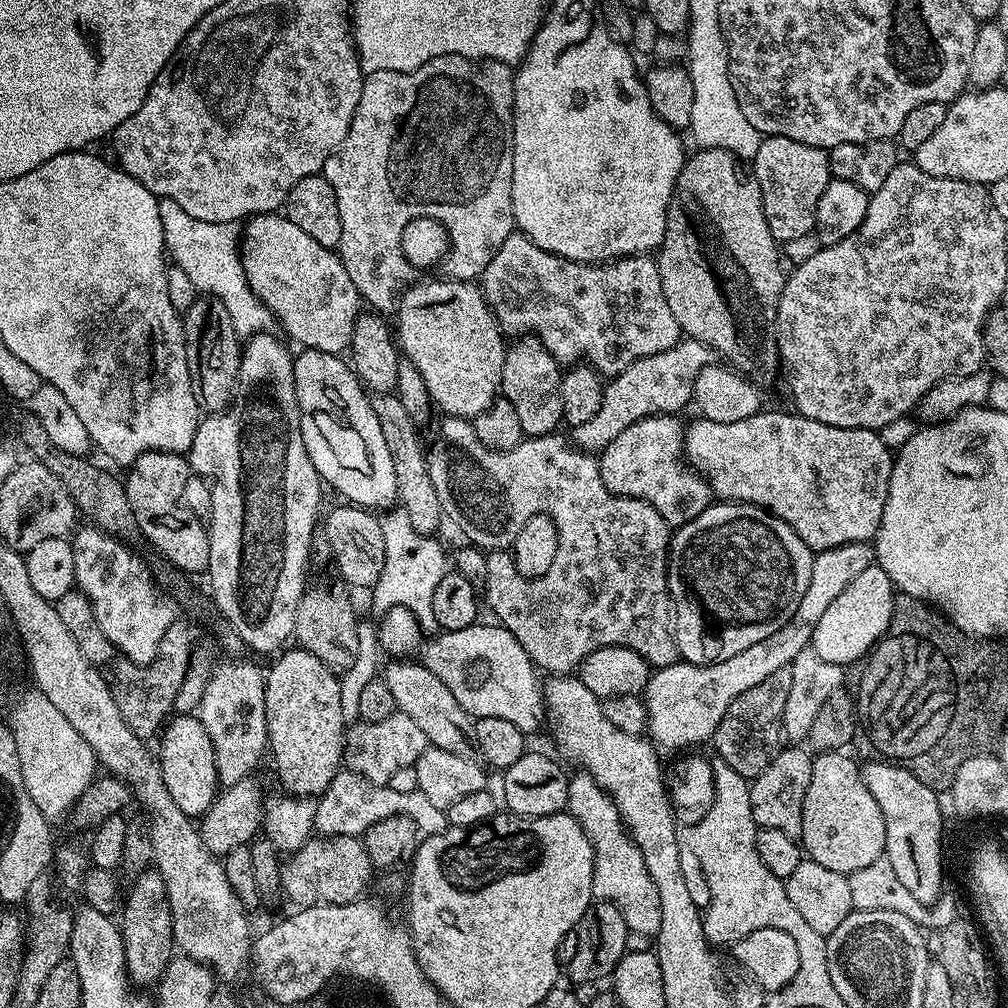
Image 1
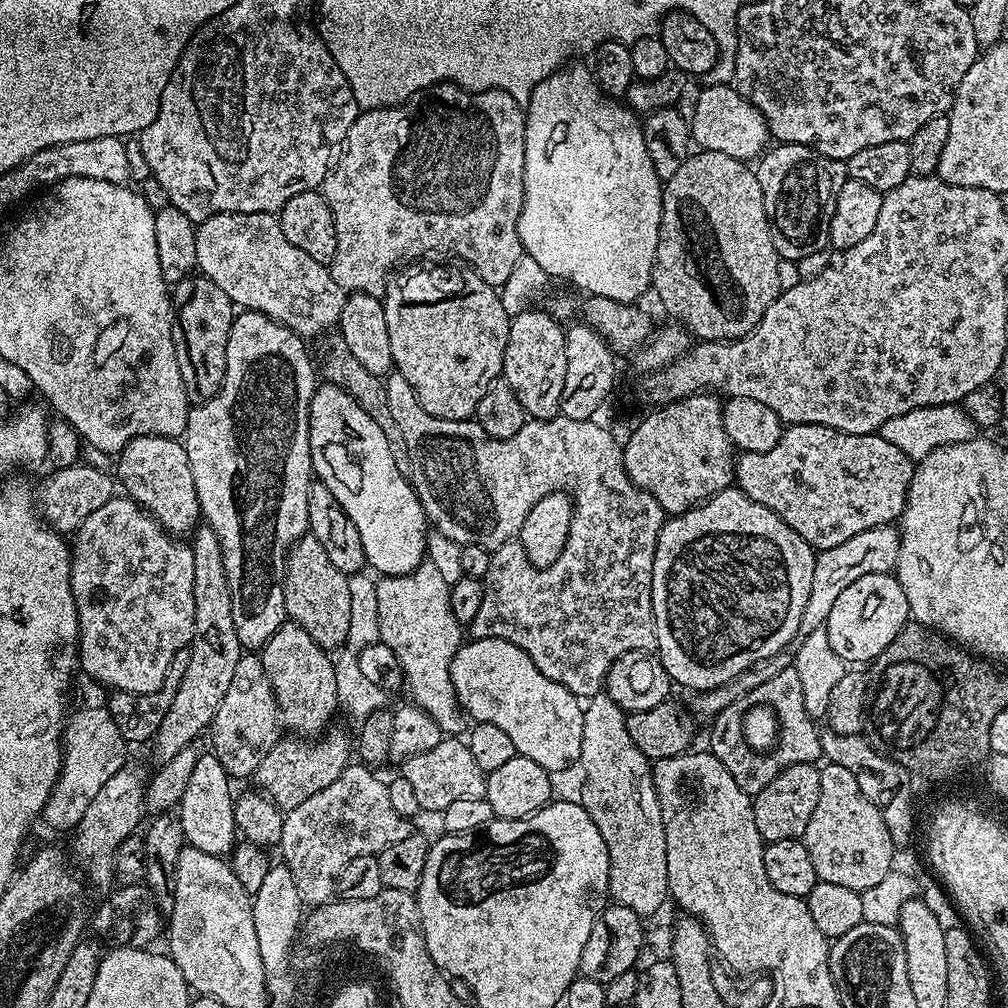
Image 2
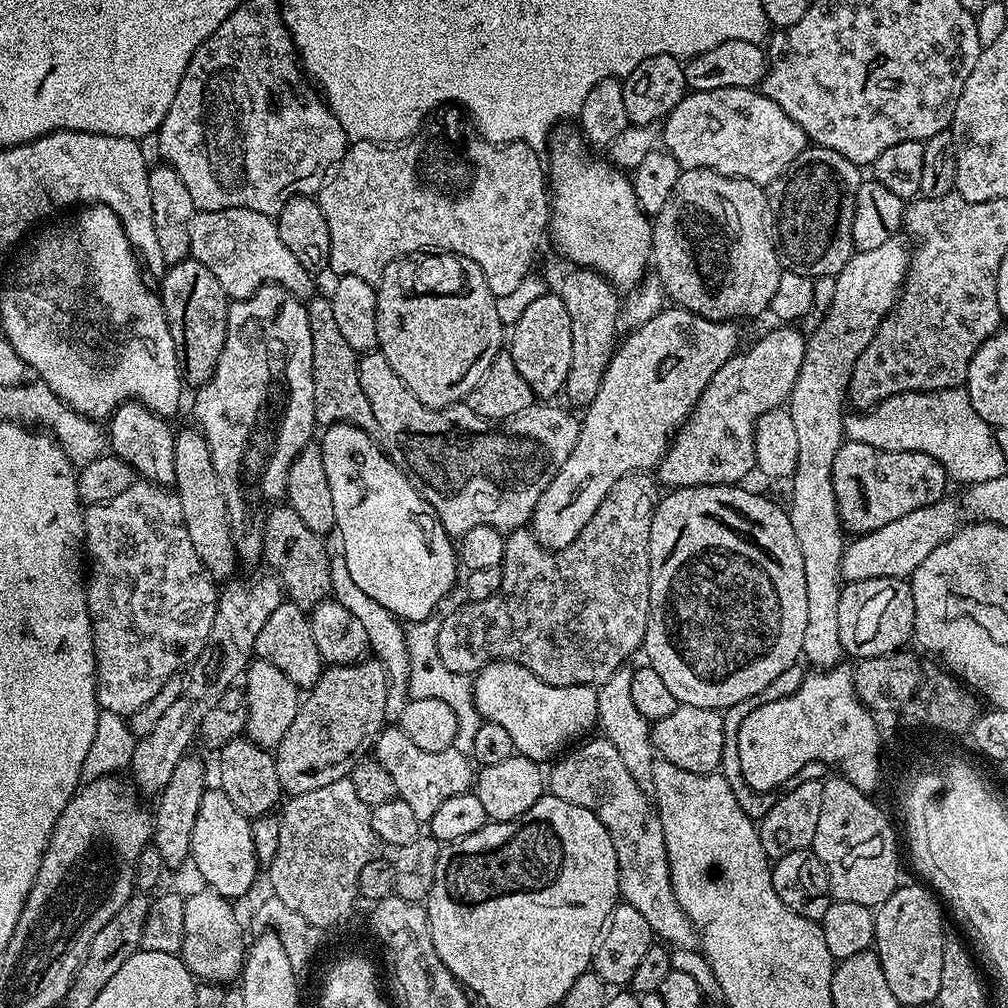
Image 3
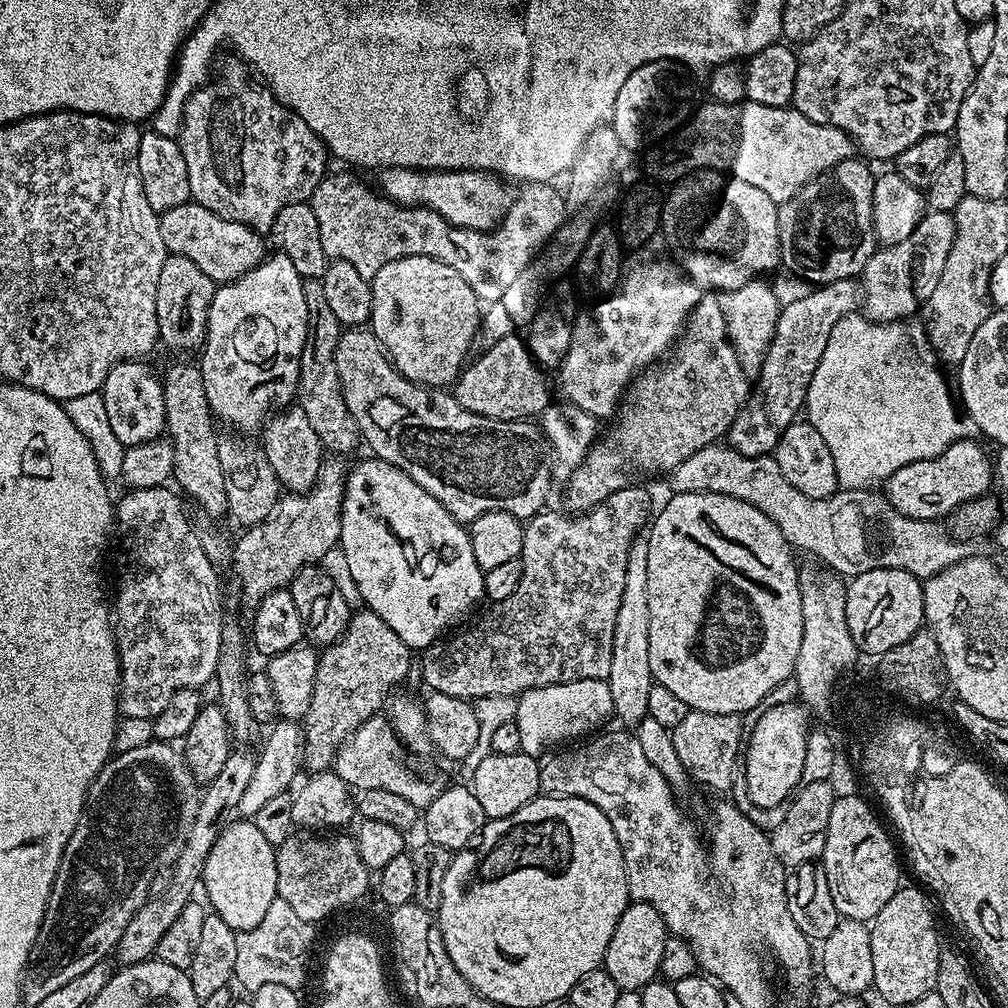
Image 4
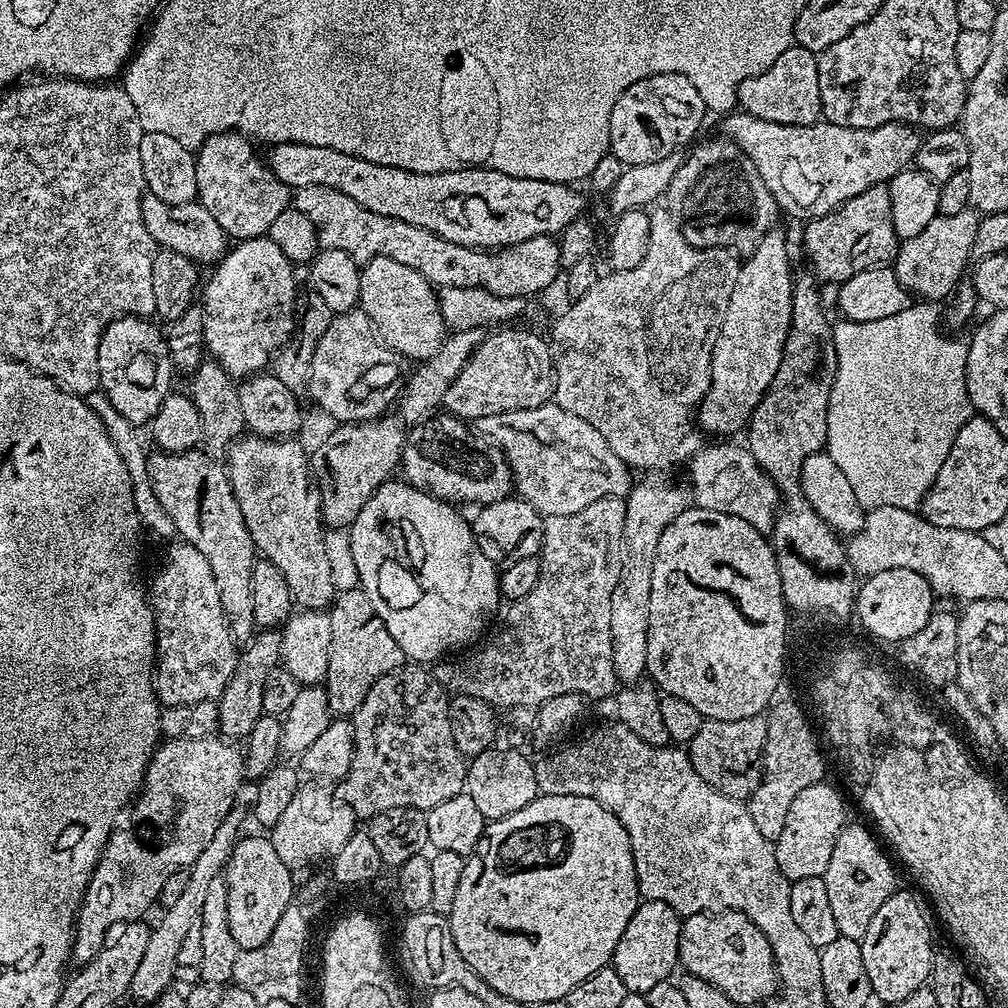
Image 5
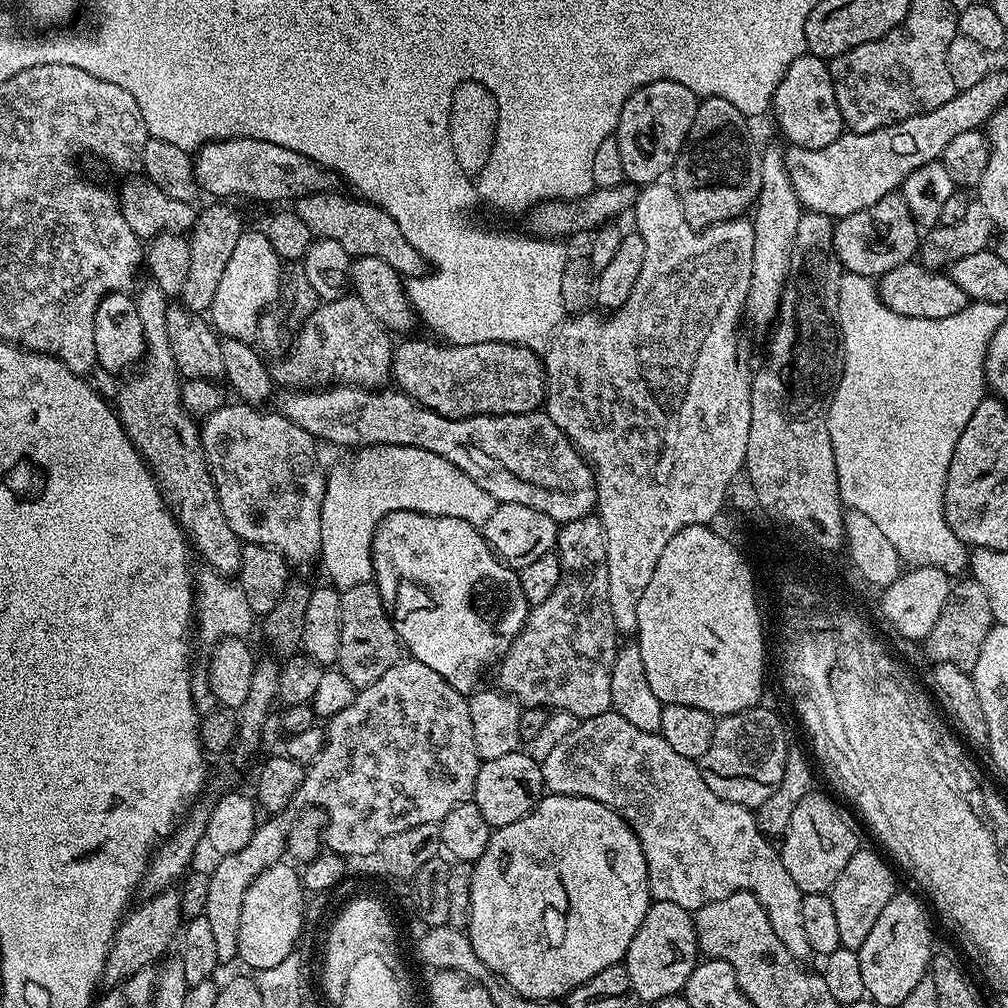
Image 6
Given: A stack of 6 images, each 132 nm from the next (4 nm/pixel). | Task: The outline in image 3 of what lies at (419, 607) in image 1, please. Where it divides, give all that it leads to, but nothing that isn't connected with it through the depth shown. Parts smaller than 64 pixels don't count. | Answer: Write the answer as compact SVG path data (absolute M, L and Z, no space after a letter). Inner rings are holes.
M431 616L425 620L413 621L406 629L407 653L410 657L410 686L408 695L411 699L436 698L450 706L458 721L458 732L455 734L453 747L464 755L471 755L474 748L474 737L482 722L480 712L473 702L473 677L466 674L452 673L443 664L437 648L439 619Z

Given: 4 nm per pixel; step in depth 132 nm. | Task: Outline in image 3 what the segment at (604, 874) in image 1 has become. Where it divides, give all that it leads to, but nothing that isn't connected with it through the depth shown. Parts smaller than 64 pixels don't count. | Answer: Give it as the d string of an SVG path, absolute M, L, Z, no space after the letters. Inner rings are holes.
M625 666L614 670L614 674L610 674L610 678L606 678L606 682L599 685L596 693L598 698L596 719L598 728L604 731L601 732L603 739L614 742L614 750L618 750L618 755L622 758L626 770L630 770L634 782L640 784L643 792L651 793L654 749L650 721L642 718L642 714L638 714L638 710L634 707L634 697L630 694L632 674L633 669Z

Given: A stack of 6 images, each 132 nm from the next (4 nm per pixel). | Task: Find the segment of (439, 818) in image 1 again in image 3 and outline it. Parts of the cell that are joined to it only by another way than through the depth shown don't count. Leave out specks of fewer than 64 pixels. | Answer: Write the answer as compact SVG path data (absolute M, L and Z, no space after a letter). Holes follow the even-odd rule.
M345 778L338 782L330 782L330 786L318 786L318 790L310 790L303 792L297 796L292 796L289 799L289 804L283 805L284 812L279 813L280 825L282 831L278 837L278 854L274 854L271 864L267 865L266 872L268 872L268 880L272 883L271 895L282 901L290 910L296 914L304 912L310 920L315 920L319 925L325 925L330 928L339 925L339 920L347 914L352 908L352 903L358 900L358 893L360 891L360 875L362 874L362 866L366 866L370 861L377 859L381 855L382 843L379 837L376 836L373 826L371 826L372 809L369 808L366 802L362 802L362 798L358 798L358 794L354 790L351 779Z

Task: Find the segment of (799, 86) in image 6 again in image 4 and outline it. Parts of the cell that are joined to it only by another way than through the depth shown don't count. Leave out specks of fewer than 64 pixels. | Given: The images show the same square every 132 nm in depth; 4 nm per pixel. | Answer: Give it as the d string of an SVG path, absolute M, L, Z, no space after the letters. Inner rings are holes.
M784 42L766 46L758 54L743 60L731 60L719 64L707 73L708 92L717 104L740 104L743 100L758 102L762 106L786 108L792 104L797 53Z

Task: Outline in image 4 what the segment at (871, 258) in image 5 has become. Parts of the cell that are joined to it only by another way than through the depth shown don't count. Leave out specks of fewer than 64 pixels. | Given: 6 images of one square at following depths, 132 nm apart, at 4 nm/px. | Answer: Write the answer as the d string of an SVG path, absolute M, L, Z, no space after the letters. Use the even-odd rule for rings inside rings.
M859 159L843 160L831 172L817 176L811 184L806 184L797 196L778 207L780 263L785 269L788 267L794 275L809 280L809 285L819 286L859 277L864 271L866 262L875 254L878 247L872 226L872 202L876 176L863 164L865 161Z

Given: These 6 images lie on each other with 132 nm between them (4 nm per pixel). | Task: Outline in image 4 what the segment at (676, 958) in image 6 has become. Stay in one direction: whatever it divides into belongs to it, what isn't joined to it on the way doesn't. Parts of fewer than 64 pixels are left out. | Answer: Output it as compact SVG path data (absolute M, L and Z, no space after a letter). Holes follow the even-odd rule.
M629 903L628 909L618 918L610 946L606 946L604 972L618 982L620 989L626 992L639 992L652 980L660 976L662 950L670 938L668 927L661 920L661 915L649 904Z

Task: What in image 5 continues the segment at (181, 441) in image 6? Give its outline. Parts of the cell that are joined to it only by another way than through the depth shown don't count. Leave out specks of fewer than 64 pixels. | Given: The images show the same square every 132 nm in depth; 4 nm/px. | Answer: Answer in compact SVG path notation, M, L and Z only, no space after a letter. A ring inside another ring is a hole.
M204 450L157 451L149 455L148 473L154 494L158 494L158 502L162 502L162 510L166 510L166 514L170 514L170 522L174 522L177 537L183 543L194 546L194 550L198 550L198 554L203 554L206 562L210 562L210 570L214 570L214 582L218 585L218 598L222 602L222 614L228 623L228 630L236 644L244 646L258 628L254 618L254 586L250 586L250 574L254 574L258 553L256 544L250 538L250 530L246 530L242 510L238 510L238 498L234 498L234 490L228 480L225 465L216 460L219 459L213 458Z

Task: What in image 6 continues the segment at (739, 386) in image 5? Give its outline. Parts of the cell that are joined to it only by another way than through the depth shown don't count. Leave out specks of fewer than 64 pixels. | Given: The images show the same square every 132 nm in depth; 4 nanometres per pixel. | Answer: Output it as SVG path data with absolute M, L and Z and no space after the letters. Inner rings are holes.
M765 147L760 161L762 162L762 190L758 194L754 211L750 216L754 226L754 258L746 320L756 328L767 329L775 321L780 309L782 290L790 270L794 234L798 234L802 205L790 180L790 174L786 170L784 152L781 149Z

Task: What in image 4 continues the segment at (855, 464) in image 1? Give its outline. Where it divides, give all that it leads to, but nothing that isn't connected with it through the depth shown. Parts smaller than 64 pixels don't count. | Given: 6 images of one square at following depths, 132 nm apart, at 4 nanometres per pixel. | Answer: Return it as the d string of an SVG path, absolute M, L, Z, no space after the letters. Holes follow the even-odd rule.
M975 439L959 440L954 442L946 450L942 450L940 456L926 458L922 462L912 462L910 466L902 466L902 470L894 470L890 478L882 485L883 495L888 500L898 514L906 514L906 518L911 520L927 520L936 522L939 516L951 517L957 508L963 504L969 504L972 500L977 500L979 496L989 495L991 484L994 484L994 460L991 455L984 453L983 443L975 444Z

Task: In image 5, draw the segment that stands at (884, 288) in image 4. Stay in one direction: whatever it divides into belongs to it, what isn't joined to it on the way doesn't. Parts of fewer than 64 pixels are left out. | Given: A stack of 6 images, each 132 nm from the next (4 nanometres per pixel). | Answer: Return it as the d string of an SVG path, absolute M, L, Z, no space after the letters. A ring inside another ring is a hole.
M971 207L962 210L962 214L946 214L945 216L937 215L930 222L930 226L924 227L917 236L903 241L897 247L894 257L894 267L898 282L902 282L902 286L913 297L919 298L924 302L940 302L945 298L951 297L955 293L958 285L961 283L960 275L969 267L968 260L973 259L972 247L974 246L974 234L978 234L978 226L981 217L977 215Z

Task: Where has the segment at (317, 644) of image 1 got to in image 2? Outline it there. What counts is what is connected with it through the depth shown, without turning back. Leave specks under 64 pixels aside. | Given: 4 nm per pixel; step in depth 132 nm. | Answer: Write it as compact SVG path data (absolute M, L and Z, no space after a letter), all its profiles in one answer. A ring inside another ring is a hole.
M305 534L288 549L282 583L284 585L284 615L291 623L302 626L314 642L325 650L348 644L350 634L349 577L326 555L322 542Z

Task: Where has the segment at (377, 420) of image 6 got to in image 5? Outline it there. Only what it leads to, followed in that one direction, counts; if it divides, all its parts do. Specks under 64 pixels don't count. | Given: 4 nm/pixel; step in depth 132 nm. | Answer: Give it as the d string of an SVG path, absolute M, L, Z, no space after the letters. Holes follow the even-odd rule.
M549 402L530 410L514 410L506 414L494 414L490 418L482 418L475 421L474 428L481 437L493 436L496 440L504 440L502 451L505 458L508 459L508 464L512 467L512 479L519 499L530 502L530 506L537 508L541 516L545 518L557 516L558 514L578 514L578 510L586 510L586 506L590 506L590 502L598 502L607 496L624 498L632 491L634 483L633 473L630 471L628 465L622 462L622 458L618 458L618 454L614 454L614 450L610 450L610 442L606 442L606 438L602 438L602 434L598 434L598 430L594 430L594 426L590 426L590 422L586 422L586 418L578 418L578 414L570 414L570 410L562 410L562 406L558 406L555 402Z

